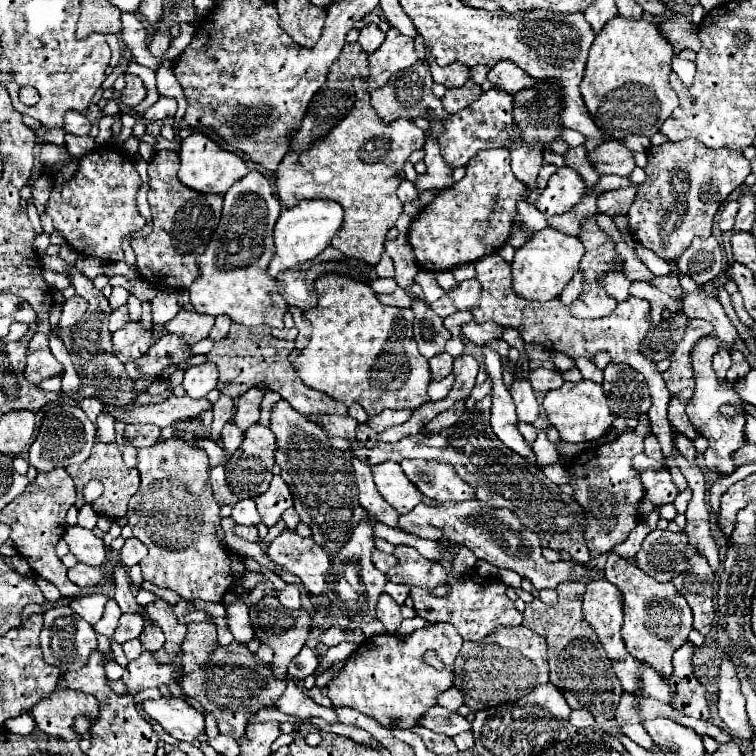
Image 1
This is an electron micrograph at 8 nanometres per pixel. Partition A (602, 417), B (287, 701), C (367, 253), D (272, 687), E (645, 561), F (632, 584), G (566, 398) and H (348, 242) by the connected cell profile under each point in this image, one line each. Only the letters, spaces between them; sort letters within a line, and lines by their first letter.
A G
B
C H
D
E
F

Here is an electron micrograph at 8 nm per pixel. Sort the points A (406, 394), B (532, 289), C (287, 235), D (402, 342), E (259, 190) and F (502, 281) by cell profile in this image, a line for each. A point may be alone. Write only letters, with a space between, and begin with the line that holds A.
A D
B
C
E
F

